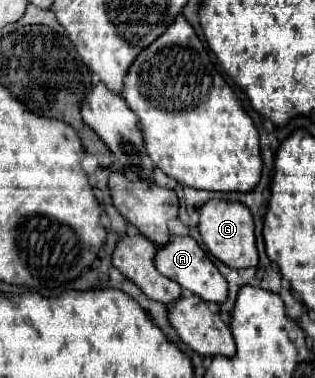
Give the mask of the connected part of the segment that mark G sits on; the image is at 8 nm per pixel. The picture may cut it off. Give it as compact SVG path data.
M209 200L199 206L199 234L207 250L231 268L249 268L257 266L259 256L255 248L255 234L253 234L253 216L249 208L241 202L231 200Z

